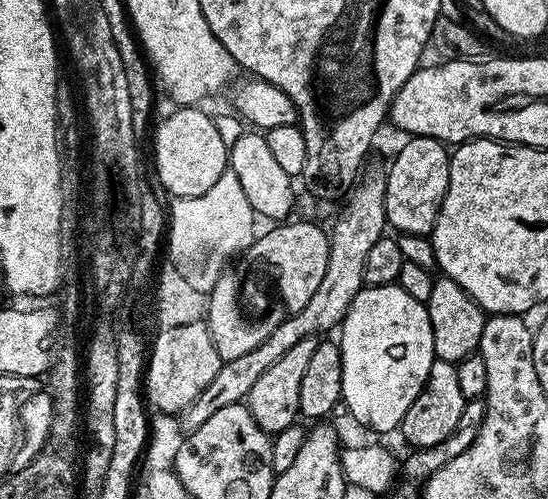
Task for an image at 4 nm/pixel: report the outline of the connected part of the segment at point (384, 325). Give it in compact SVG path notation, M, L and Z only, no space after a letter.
M399 284L365 286L364 289L358 292L358 296L354 296L354 304L350 304L344 321L338 327L339 334L338 345L342 352L342 405L348 409L349 415L353 419L356 417L362 425L369 426L370 429L377 430L380 434L386 433L387 430L395 431L399 427L401 420L406 416L410 404L414 404L418 392L422 392L422 388L426 384L426 376L430 376L430 364L437 359L434 352L434 332L430 328L430 316L428 315L427 305L414 300L414 296L410 296L410 292L406 292Z

